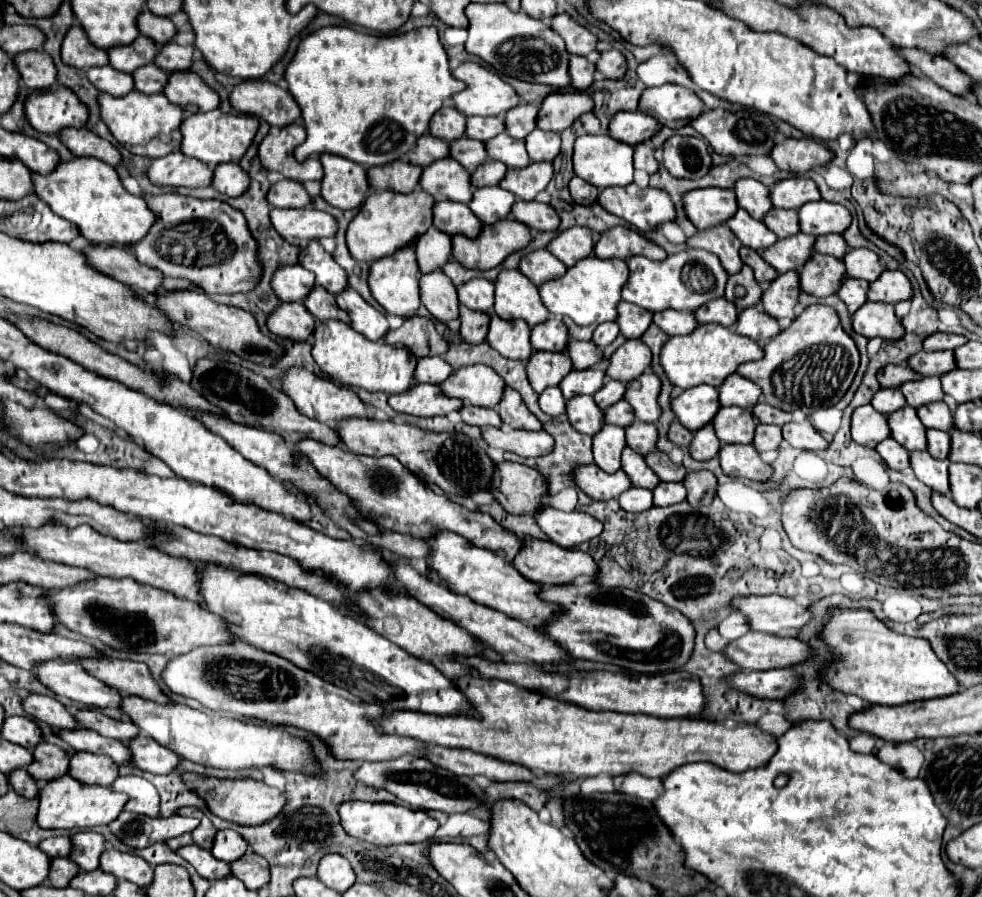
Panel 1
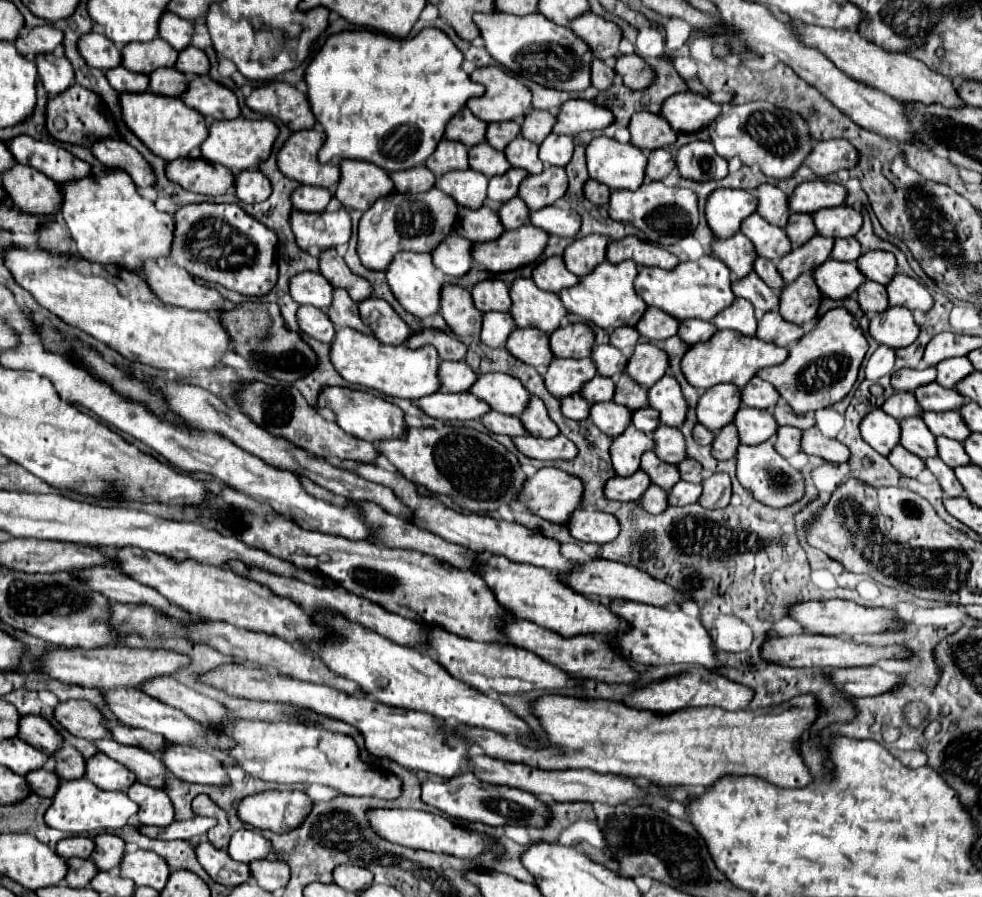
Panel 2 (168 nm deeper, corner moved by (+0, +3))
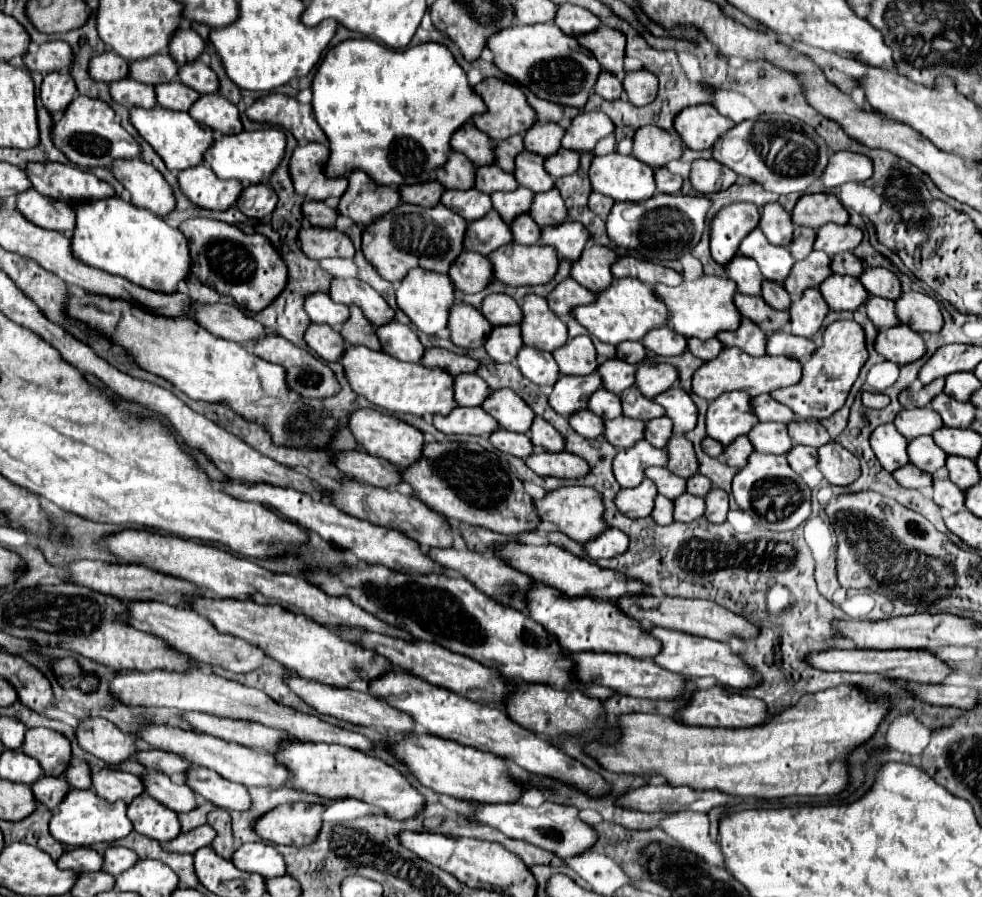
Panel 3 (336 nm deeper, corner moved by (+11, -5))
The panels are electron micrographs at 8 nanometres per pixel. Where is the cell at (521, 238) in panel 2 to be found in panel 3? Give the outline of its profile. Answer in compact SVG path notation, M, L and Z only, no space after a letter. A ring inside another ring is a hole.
M510 243L504 245L502 249L496 249L494 253L490 253L490 261L494 261L494 271L498 281L506 283L506 285L546 285L554 279L560 259L554 247L550 245L518 245L518 243Z

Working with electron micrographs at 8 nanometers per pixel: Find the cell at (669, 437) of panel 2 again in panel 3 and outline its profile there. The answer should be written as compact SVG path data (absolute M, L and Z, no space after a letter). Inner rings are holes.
M672 437L668 445L668 455L670 463L668 469L684 479L690 479L698 475L698 459L694 453L694 445L686 437Z

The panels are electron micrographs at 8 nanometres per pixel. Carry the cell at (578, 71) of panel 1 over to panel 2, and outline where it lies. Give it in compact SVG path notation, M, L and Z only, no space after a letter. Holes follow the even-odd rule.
M593 59L591 61L591 85L595 89L607 89L611 85L615 71L611 67L607 67L601 59Z

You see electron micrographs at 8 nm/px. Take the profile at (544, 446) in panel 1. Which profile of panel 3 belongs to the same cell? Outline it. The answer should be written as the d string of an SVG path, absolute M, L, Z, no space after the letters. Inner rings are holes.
M538 451L526 459L526 465L542 477L562 477L562 479L580 479L586 477L590 467L588 463L572 453L546 453Z

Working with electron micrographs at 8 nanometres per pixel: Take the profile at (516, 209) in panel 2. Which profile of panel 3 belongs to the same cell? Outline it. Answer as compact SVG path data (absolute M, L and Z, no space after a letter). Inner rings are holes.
M530 215L518 217L512 223L512 233L514 233L514 241L520 245L536 245L540 243L540 237L542 237L540 225Z

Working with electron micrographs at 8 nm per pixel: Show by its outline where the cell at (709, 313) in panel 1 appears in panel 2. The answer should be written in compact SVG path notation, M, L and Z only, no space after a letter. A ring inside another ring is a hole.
M735 299L729 307L725 307L717 317L713 319L713 325L717 329L733 329L743 335L755 335L757 329L757 319L753 305L745 299Z

